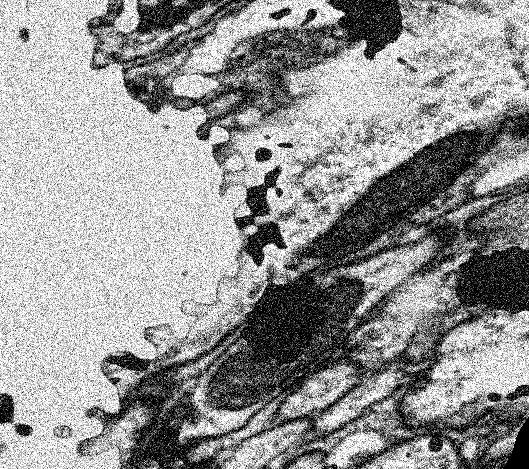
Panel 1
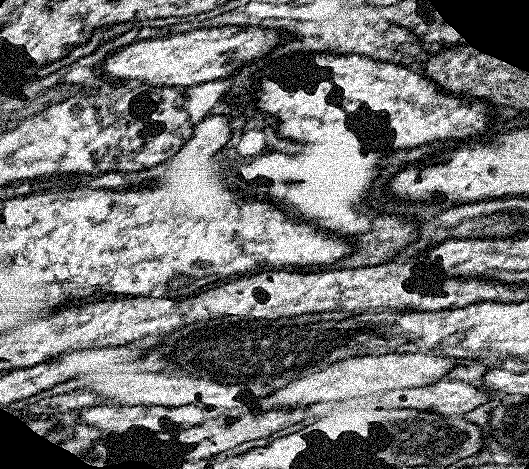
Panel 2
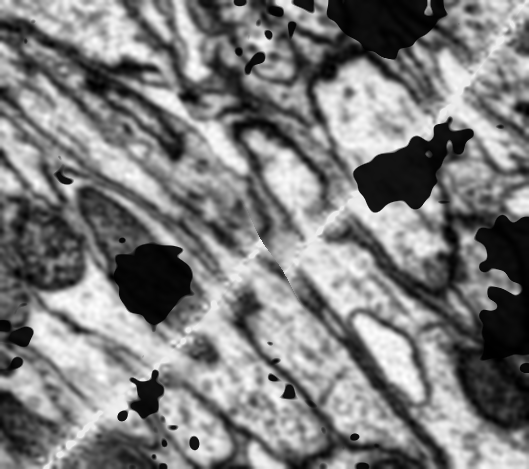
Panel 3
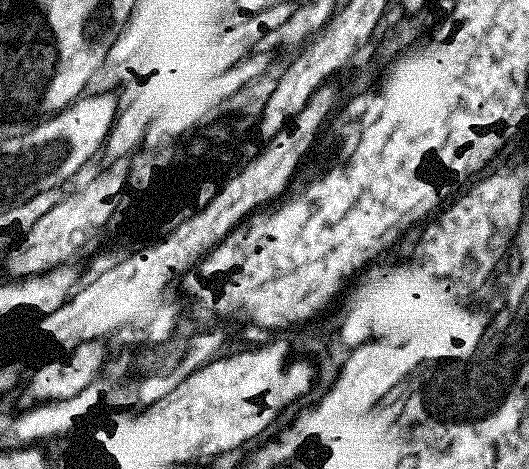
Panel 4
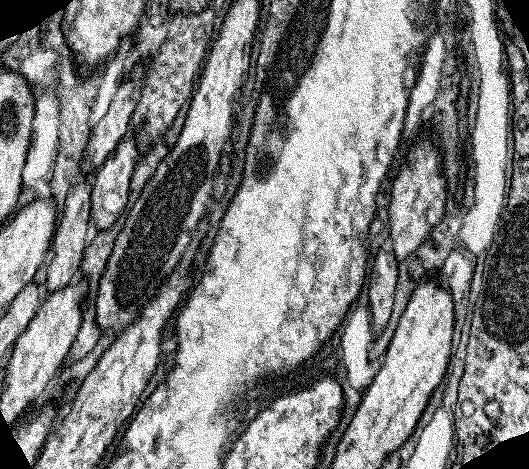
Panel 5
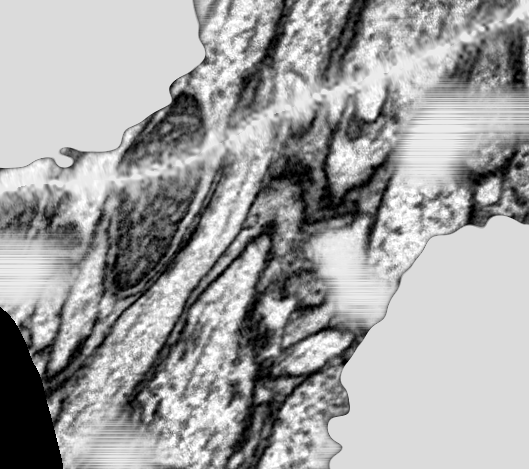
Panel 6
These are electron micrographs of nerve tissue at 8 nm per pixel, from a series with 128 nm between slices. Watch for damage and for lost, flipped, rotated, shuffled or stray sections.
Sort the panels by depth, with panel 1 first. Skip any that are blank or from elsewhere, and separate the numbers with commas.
1, 5, 4, 2, 6, 3

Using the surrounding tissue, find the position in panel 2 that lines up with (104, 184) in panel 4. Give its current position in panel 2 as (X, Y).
(365, 379)

